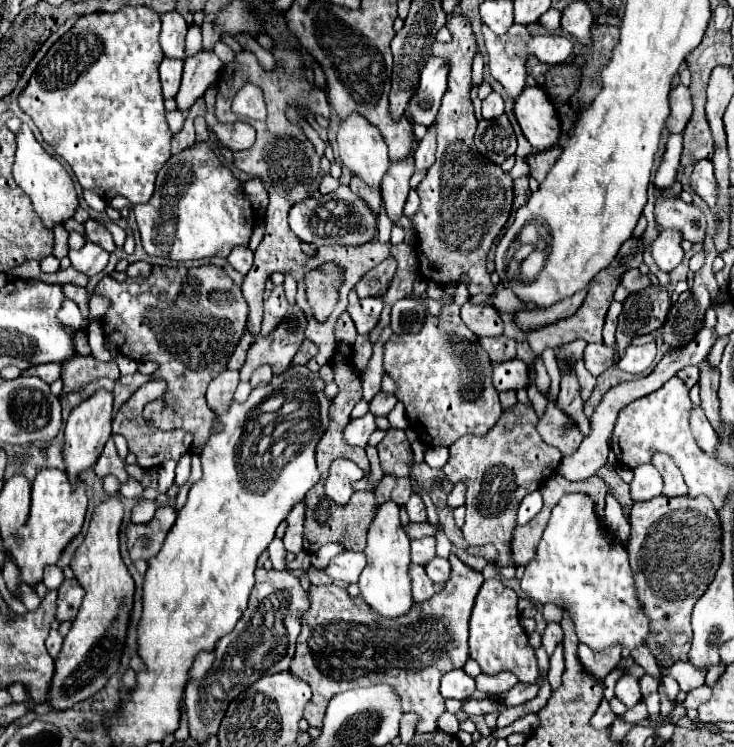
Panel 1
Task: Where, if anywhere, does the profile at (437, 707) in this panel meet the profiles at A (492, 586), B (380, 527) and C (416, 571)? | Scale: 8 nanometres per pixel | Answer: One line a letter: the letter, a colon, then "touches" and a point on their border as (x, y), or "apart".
A: touches (469, 618)
B: touches (384, 615)
C: touches (425, 599)

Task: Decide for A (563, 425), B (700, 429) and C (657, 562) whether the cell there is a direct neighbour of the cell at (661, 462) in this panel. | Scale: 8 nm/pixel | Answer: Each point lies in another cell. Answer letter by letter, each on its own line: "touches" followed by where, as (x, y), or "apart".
A: apart
B: apart
C: touches (673, 496)

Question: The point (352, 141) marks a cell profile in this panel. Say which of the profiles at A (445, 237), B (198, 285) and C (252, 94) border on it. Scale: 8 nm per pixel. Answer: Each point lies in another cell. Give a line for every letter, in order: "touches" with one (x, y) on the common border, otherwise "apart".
A: apart
B: apart
C: apart

